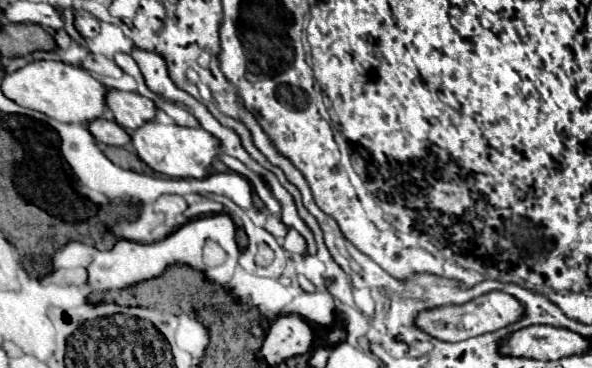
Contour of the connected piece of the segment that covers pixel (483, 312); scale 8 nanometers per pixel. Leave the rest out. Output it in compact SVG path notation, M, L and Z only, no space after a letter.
M491 291L477 299L467 301L463 305L441 305L435 309L419 311L419 315L415 317L415 325L439 341L453 343L453 341L463 341L463 339L477 337L477 335L483 335L489 331L497 331L505 325L515 323L521 317L523 317L523 305L517 299L513 299L511 295L501 293L501 291Z

